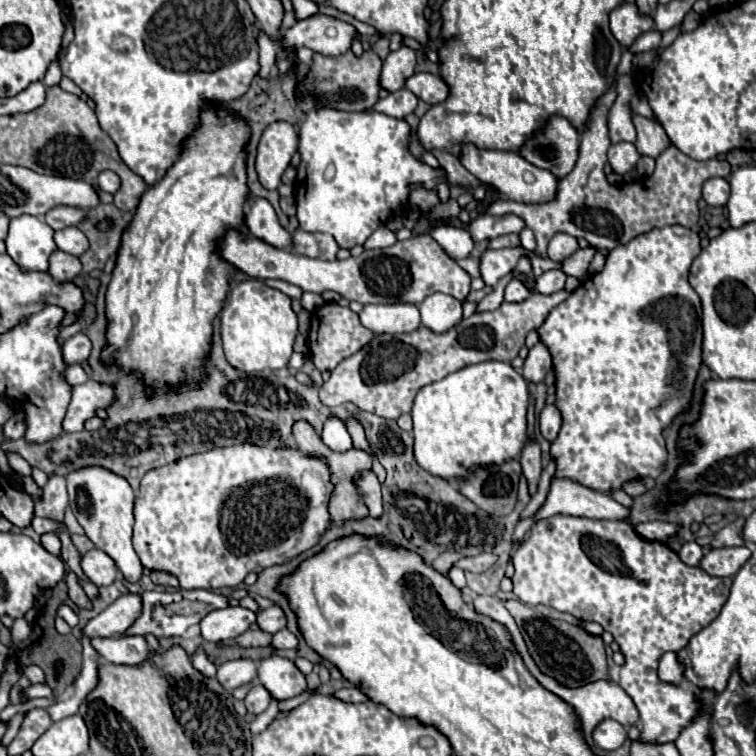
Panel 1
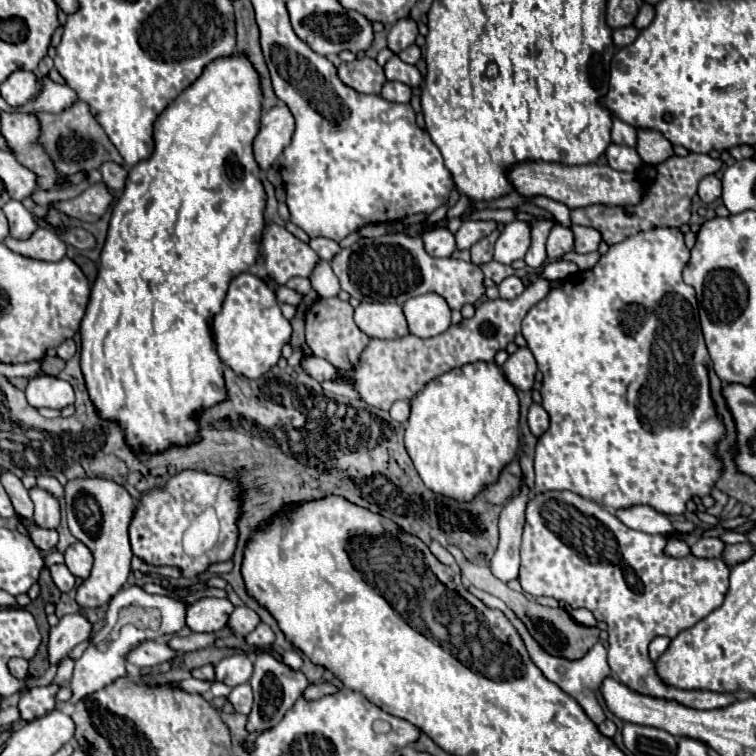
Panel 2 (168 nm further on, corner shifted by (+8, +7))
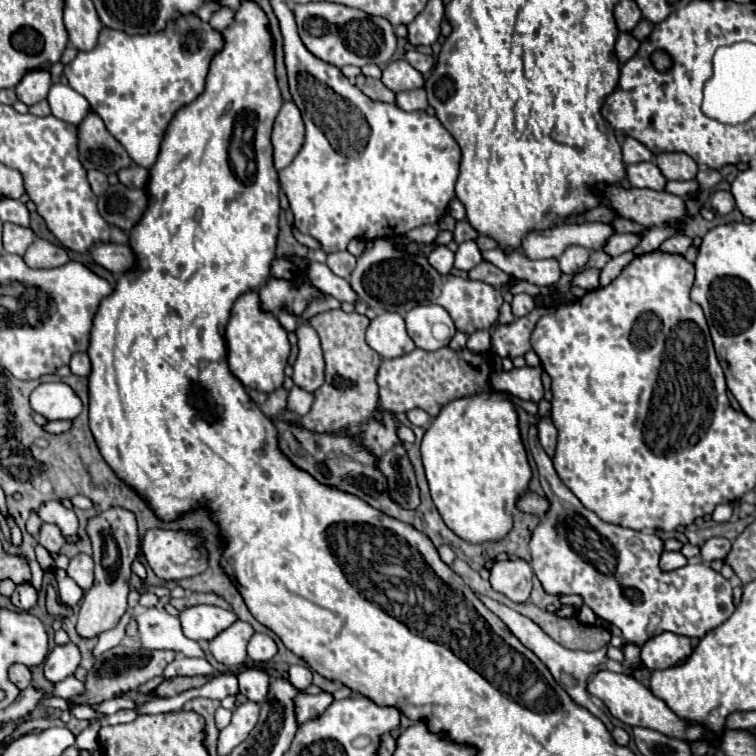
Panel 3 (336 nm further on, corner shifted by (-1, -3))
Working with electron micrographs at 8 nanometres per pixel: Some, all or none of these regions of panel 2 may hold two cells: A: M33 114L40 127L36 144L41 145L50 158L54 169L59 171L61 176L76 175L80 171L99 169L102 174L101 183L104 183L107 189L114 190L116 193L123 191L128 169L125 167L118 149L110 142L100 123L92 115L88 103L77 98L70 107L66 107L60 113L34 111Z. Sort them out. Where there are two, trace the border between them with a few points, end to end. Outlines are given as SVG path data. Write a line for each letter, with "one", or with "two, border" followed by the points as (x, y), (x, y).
A: two, border (124, 166), (113, 161), (105, 161), (99, 168)

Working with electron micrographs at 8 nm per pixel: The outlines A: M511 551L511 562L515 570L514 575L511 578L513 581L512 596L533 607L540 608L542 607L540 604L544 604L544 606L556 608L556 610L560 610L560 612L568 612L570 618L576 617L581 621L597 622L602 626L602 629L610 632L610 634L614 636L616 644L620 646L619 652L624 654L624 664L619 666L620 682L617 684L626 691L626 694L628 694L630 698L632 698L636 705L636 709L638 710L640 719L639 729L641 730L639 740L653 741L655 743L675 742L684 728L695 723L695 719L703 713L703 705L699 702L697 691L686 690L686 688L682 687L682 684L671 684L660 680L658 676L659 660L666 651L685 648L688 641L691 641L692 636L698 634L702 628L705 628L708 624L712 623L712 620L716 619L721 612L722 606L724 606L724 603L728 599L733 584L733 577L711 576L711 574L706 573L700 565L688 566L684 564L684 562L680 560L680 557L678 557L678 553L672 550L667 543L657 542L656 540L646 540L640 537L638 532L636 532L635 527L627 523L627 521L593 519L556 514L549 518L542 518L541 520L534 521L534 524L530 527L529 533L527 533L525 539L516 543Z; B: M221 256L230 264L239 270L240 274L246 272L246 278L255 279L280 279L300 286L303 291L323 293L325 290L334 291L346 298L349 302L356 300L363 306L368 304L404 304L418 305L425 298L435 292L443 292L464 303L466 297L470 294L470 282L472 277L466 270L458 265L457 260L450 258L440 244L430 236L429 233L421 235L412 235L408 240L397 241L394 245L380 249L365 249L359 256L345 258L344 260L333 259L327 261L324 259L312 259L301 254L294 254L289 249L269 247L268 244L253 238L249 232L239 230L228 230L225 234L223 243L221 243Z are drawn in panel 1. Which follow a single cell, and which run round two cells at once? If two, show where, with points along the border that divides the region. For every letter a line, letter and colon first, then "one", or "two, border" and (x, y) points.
A: one
B: one

